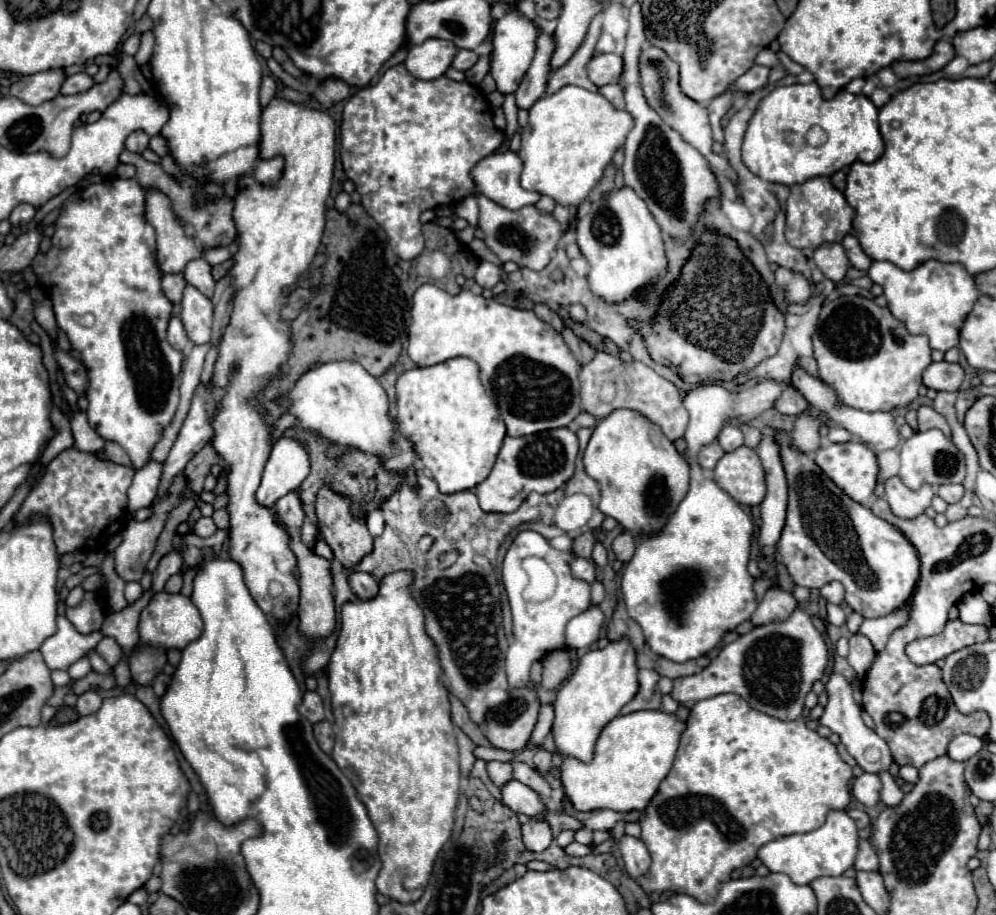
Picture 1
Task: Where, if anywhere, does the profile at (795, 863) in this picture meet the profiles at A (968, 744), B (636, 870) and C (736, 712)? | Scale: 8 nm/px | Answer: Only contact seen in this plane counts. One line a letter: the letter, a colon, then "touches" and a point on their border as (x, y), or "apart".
A: apart
B: apart
C: touches (800, 832)

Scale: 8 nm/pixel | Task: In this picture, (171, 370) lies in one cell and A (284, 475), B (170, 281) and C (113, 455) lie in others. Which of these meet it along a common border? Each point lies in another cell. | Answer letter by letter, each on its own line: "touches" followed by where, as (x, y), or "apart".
A: apart
B: touches (163, 290)
C: touches (123, 449)

